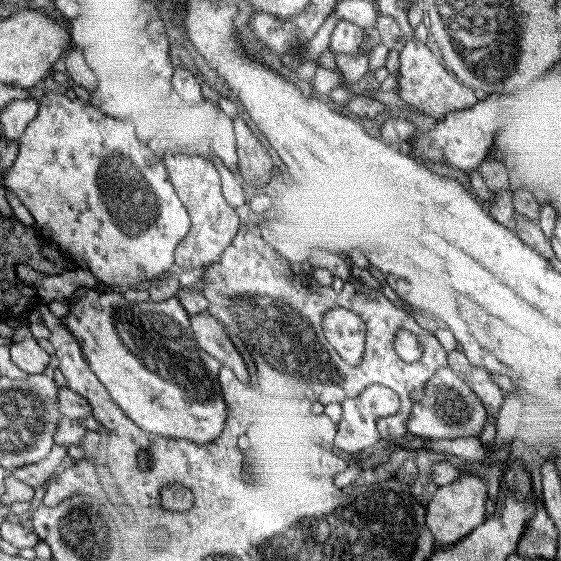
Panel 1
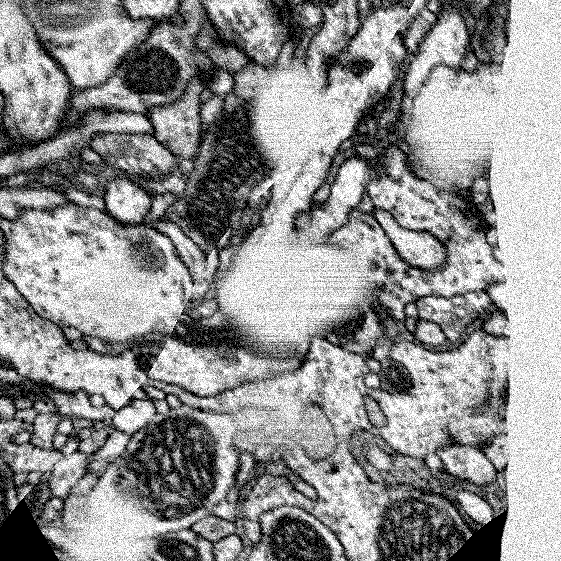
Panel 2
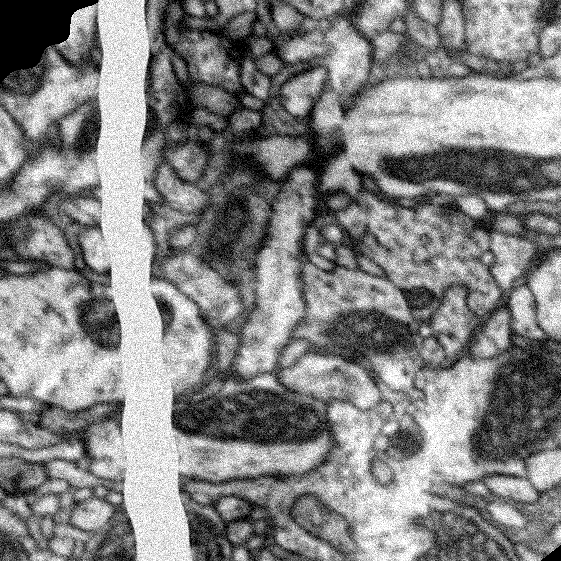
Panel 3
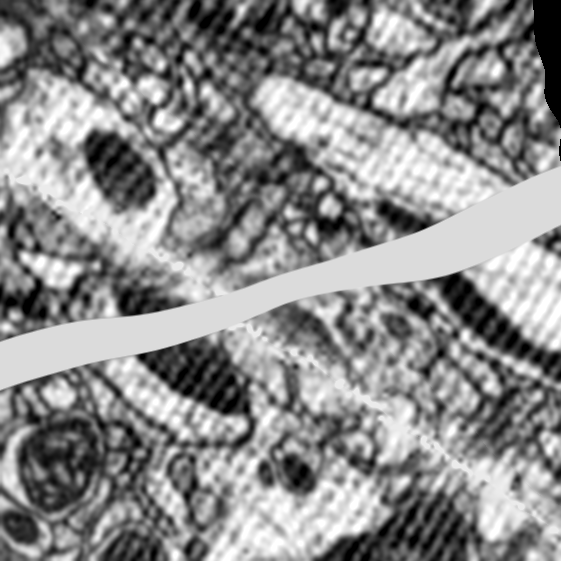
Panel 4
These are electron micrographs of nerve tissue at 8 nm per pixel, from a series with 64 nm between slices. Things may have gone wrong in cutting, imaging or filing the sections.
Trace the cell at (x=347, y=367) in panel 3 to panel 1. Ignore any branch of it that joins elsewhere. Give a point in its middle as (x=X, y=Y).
(x=210, y=331)

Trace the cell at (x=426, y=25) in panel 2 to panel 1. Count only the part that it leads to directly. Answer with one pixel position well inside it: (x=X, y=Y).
(x=497, y=176)

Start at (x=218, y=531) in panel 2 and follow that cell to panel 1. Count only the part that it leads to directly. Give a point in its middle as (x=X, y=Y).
(x=16, y=492)

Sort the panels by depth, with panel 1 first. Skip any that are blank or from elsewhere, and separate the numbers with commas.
1, 4, 3, 2

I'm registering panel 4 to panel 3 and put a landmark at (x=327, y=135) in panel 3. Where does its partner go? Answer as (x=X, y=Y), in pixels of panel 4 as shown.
(x=365, y=119)

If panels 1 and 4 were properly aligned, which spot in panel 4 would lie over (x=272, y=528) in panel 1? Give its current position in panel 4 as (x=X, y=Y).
(x=315, y=546)

